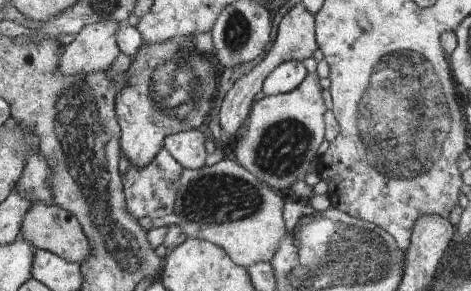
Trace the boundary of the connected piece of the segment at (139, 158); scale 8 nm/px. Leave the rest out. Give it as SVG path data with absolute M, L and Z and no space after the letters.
M180 37L154 44L142 43L126 72L127 83L118 97L118 118L122 126L122 150L129 161L127 165L148 166L165 146L166 137L179 131L200 128L202 116L210 110L210 98L214 94L214 62L192 50L192 37Z

